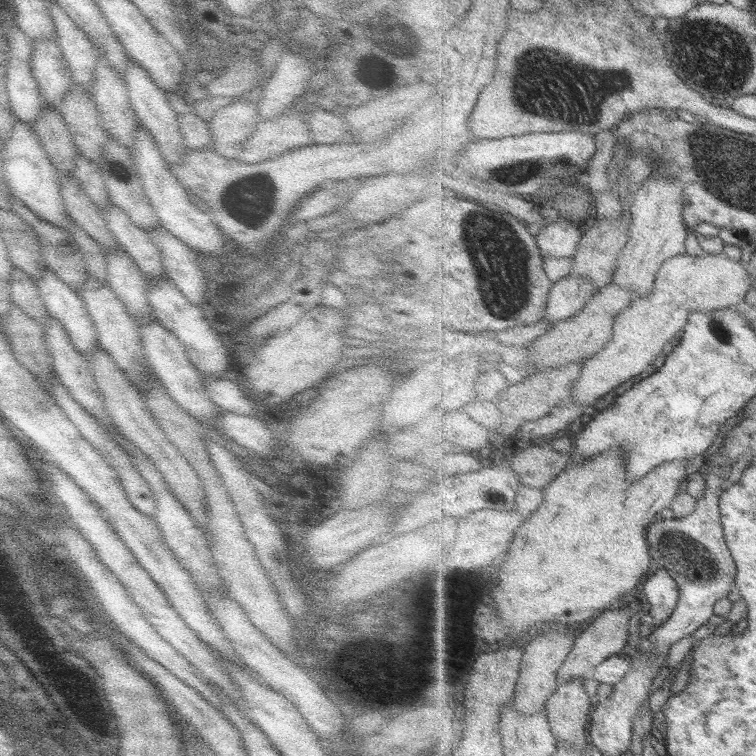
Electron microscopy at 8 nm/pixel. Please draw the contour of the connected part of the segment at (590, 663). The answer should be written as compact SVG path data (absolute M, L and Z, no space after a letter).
M628 600L619 607L606 611L585 632L578 636L576 645L574 645L565 665L561 668L562 684L578 678L592 677L598 666L616 656L616 654L620 654L626 648L628 638L630 638L630 622L634 617L634 610L630 610L626 606L628 606Z

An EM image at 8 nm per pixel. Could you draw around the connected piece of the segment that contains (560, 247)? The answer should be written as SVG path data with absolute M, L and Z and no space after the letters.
M564 215L549 222L537 236L541 251L546 257L570 258L578 252L586 226Z

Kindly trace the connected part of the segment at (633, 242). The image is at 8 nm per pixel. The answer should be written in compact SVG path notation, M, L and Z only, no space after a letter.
M654 175L642 185L642 190L633 196L631 204L631 239L621 254L616 268L614 284L629 288L637 294L637 298L648 296L653 293L657 284L658 275L661 274L665 262L671 258L686 253L686 238L693 231L685 221L685 206L687 198L684 186L672 177Z

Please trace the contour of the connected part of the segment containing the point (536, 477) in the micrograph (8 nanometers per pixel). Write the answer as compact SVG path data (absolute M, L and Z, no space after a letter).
M552 444L520 445L520 451L511 460L512 466L518 468L524 484L539 489L545 489L556 476L574 464L572 453L560 452Z

